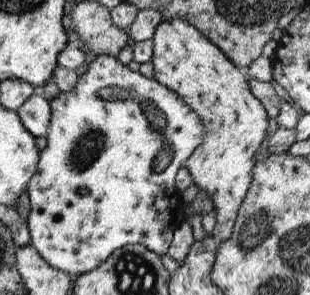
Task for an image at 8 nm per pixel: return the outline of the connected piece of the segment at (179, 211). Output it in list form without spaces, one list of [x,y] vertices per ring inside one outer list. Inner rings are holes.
[[[98,54],[84,73],[77,77],[76,83],[69,92],[58,92],[53,99],[49,101],[49,126],[46,128],[46,144],[42,150],[39,151],[36,169],[32,174],[32,177],[25,185],[25,192],[29,199],[29,212],[26,217],[26,225],[29,229],[29,245],[32,246],[40,257],[51,268],[65,271],[70,275],[80,275],[86,273],[91,269],[94,269],[97,265],[100,265],[115,249],[122,247],[123,245],[142,244],[146,249],[151,252],[166,254],[166,250],[170,245],[170,240],[173,236],[173,231],[183,222],[183,216],[185,213],[186,204],[179,199],[178,190],[175,188],[175,175],[179,167],[182,167],[185,161],[190,157],[190,154],[199,146],[199,143],[204,136],[204,126],[202,120],[197,116],[196,112],[193,112],[189,105],[186,105],[182,98],[174,93],[171,89],[168,89],[165,85],[158,83],[154,78],[146,78],[138,71],[131,71],[125,65],[122,65],[117,56],[109,56],[108,54]],[[100,89],[114,89],[119,91],[113,93],[113,97],[110,99],[104,99],[98,91]],[[142,101],[148,101],[150,105],[154,105],[162,115],[164,115],[165,123],[162,125],[162,129],[157,131],[150,127],[150,123],[146,120],[144,113],[142,112]],[[168,147],[172,151],[172,157],[170,161],[162,171],[154,171],[152,168],[152,161],[154,157],[164,149]]]

